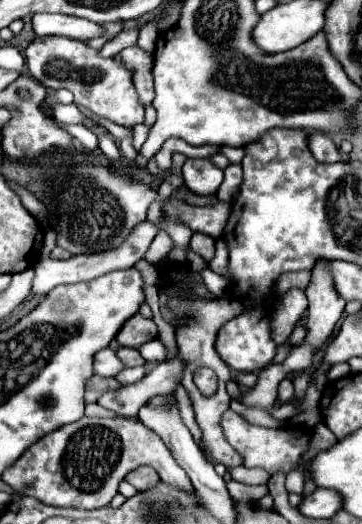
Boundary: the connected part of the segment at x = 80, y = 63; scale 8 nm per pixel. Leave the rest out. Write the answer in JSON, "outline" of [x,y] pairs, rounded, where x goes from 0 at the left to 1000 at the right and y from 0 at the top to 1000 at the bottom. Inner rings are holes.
{"outline":[[[133,69],[122,76],[88,80],[72,92],[72,126],[88,149],[105,153],[116,164],[155,160],[127,168],[193,172],[204,179],[204,198],[232,202],[271,221],[287,221],[354,248],[398,233],[398,202],[381,191],[365,137],[320,111],[276,107],[276,95],[249,92],[238,80],[166,73],[166,69]],[[182,126],[199,126],[199,130],[182,130]]]}

